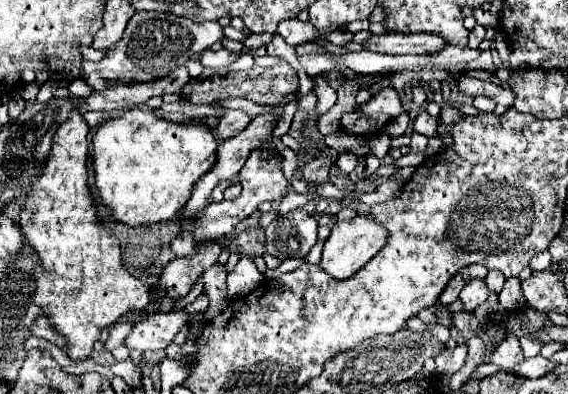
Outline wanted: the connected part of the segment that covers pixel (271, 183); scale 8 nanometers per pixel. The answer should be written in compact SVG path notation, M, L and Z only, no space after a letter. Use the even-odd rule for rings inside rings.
M267 139L265 145L257 147L251 151L247 163L243 165L243 169L239 171L239 181L243 185L243 191L237 199L233 201L221 201L221 203L209 203L207 205L207 213L203 213L203 223L199 225L199 229L195 229L195 233L199 233L199 239L215 239L219 235L231 233L243 219L247 219L263 201L279 201L287 195L287 187L289 181L283 175L283 157L281 153L275 149L273 139Z

